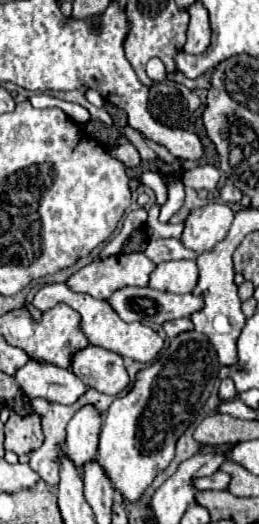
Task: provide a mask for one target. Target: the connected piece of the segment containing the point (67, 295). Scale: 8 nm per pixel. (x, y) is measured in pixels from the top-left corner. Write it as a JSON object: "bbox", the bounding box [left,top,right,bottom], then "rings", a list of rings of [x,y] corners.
{"bbox":[33,284,163,362],"rings":[[[49,284],[45,288],[41,288],[35,298],[33,298],[33,306],[39,308],[41,312],[47,312],[51,310],[53,306],[57,304],[67,304],[71,306],[73,310],[77,310],[81,314],[81,322],[79,322],[79,330],[87,336],[89,344],[95,344],[95,346],[101,346],[101,348],[107,348],[107,350],[113,350],[117,352],[119,356],[127,356],[131,360],[137,360],[137,362],[151,362],[157,352],[163,348],[163,336],[155,330],[151,330],[149,326],[141,324],[141,322],[123,322],[117,312],[105,302],[105,300],[97,300],[97,298],[91,298],[87,294],[77,294],[77,292],[71,292],[67,288],[67,284]]]}

